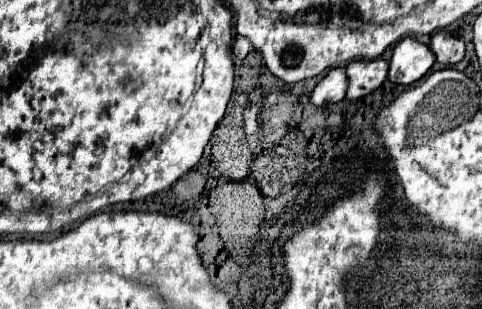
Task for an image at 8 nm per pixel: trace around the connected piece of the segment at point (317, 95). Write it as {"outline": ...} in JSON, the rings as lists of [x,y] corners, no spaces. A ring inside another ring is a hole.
{"outline":[[[334,67],[328,71],[328,75],[316,85],[316,89],[312,91],[310,101],[320,107],[326,103],[336,103],[342,101],[346,97],[346,89],[348,89],[348,75],[344,67]]]}

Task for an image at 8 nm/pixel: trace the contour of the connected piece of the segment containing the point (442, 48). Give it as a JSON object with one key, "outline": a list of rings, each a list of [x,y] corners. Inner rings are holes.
{"outline":[[[442,29],[432,37],[430,49],[434,51],[436,61],[440,61],[442,65],[454,65],[454,63],[462,61],[466,45],[464,45],[464,39],[460,33]]]}

